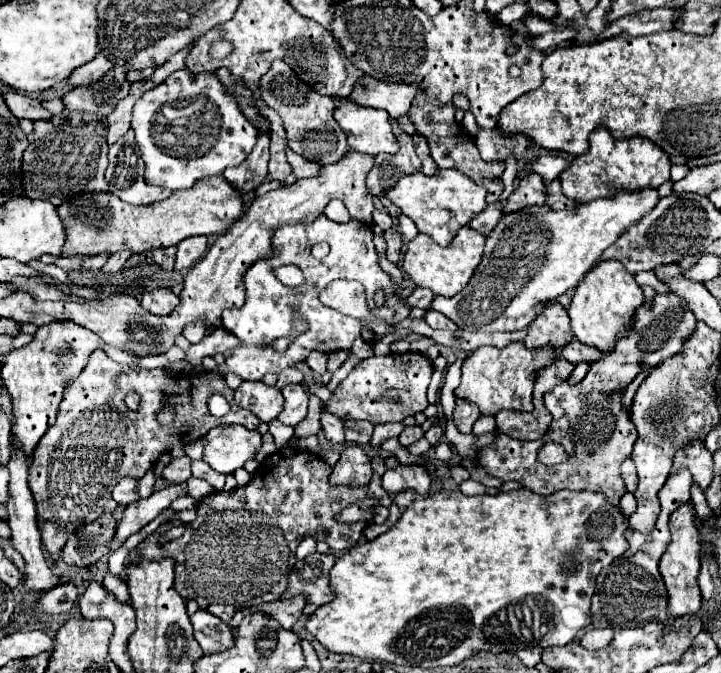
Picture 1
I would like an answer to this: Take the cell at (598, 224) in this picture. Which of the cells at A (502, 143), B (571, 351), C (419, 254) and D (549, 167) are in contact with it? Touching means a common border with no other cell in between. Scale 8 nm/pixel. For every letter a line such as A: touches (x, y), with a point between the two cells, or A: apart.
A: apart
B: apart
C: touches (470, 277)
D: apart

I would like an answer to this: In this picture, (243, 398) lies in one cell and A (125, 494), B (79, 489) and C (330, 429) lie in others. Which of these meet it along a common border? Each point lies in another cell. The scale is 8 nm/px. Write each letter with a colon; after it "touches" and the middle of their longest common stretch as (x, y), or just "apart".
A: apart
B: touches (244, 407)
C: apart

